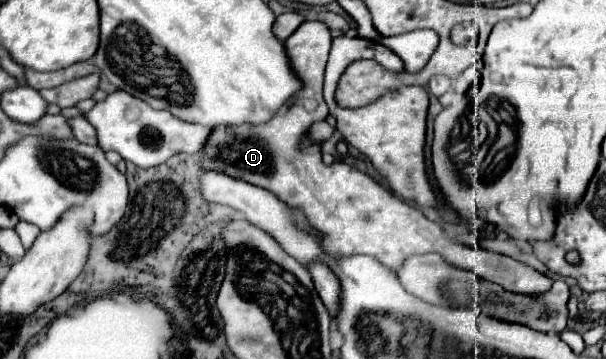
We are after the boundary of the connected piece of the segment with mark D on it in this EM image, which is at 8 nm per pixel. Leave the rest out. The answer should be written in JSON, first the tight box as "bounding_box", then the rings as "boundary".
{"bounding_box":[201,20,551,294],"boundary":[[[307,20],[285,40],[285,48],[293,70],[303,80],[303,90],[299,92],[299,102],[289,100],[267,124],[253,126],[229,126],[211,132],[201,158],[205,170],[217,170],[233,178],[257,184],[273,192],[279,200],[289,204],[289,208],[299,208],[309,220],[311,228],[319,234],[319,244],[325,248],[327,256],[355,256],[367,254],[385,264],[393,274],[401,264],[415,254],[439,252],[445,262],[461,270],[471,270],[479,278],[495,282],[509,292],[517,294],[541,294],[551,288],[551,278],[537,272],[535,268],[517,262],[509,256],[489,252],[483,248],[473,248],[457,244],[443,236],[437,222],[429,220],[421,210],[399,200],[393,192],[377,184],[367,174],[357,168],[333,162],[325,166],[321,160],[321,146],[311,144],[309,148],[301,144],[313,122],[323,120],[327,104],[323,100],[323,76],[331,50],[331,32],[319,20]]]}

